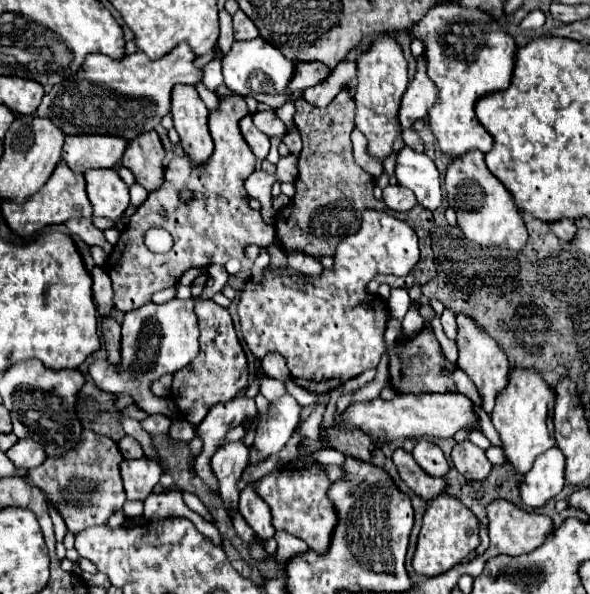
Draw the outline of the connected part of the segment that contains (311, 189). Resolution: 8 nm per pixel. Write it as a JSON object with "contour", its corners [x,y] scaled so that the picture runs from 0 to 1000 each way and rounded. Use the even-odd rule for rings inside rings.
{"contour":[[[580,150],[566,163],[566,170],[549,184],[519,177],[515,170],[502,173],[498,207],[512,231],[505,298],[498,308],[502,328],[492,338],[492,345],[485,345],[468,362],[468,375],[464,375],[468,399],[481,419],[512,423],[536,436],[566,433],[573,409],[583,399],[590,399],[593,392],[607,389],[617,355],[634,352],[634,355],[661,359],[671,369],[692,372],[695,382],[702,382],[702,389],[712,399],[712,419],[715,419],[712,443],[702,449],[702,456],[695,456],[695,470],[688,470],[685,483],[688,487],[705,483],[705,480],[715,483],[739,466],[739,443],[736,443],[736,429],[732,429],[732,416],[729,416],[729,386],[736,382],[732,355],[725,355],[719,348],[705,348],[695,359],[671,359],[631,332],[634,298],[624,295],[620,288],[614,288],[597,264],[593,224],[603,214],[600,187],[603,187],[603,177],[600,177],[600,163],[597,163],[593,150]]]}

